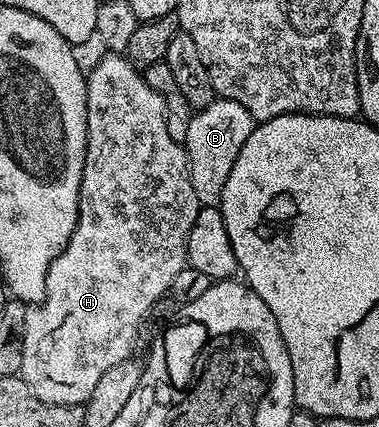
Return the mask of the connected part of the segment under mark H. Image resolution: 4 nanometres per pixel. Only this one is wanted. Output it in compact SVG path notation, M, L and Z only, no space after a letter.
M107 55L86 76L85 86L87 87L87 149L79 183L79 215L75 223L75 231L67 247L54 259L47 271L45 298L25 310L23 363L19 376L27 383L29 392L48 405L84 406L85 401L91 399L91 391L95 391L99 378L111 367L115 367L115 363L130 360L134 352L133 341L137 337L139 327L146 324L145 316L152 311L153 304L161 296L164 298L168 294L171 279L175 279L175 275L179 275L179 271L186 268L187 235L191 235L191 223L195 223L195 215L203 208L197 201L195 190L191 185L185 146L182 142L171 139L171 135L167 135L163 95L147 87L142 70L136 69L123 55Z

